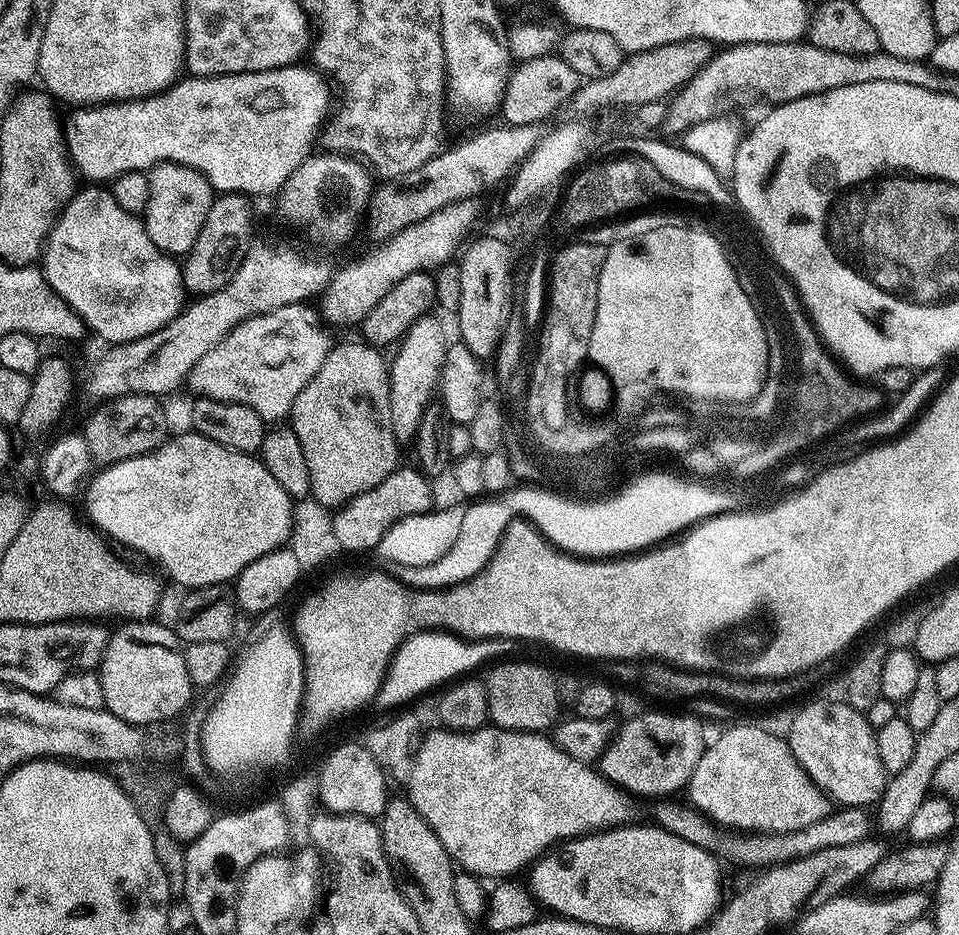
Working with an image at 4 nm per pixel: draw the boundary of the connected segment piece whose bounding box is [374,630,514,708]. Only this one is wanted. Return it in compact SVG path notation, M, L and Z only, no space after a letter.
M443 630L405 634L394 654L390 654L388 660L384 660L384 672L380 672L382 680L376 680L380 689L376 692L375 707L392 708L395 704L404 704L407 700L430 691L431 688L439 689L471 673L468 671L478 667L483 660L488 660L491 656L500 656L512 647L513 641L508 638L476 638L469 642Z

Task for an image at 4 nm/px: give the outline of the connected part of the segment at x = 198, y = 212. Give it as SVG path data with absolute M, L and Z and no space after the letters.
M158 164L148 172L150 182L150 202L143 214L144 229L150 234L150 242L158 246L158 250L167 252L173 258L183 258L194 246L194 241L206 222L206 214L210 214L210 206L214 193L210 182L198 170L181 164Z

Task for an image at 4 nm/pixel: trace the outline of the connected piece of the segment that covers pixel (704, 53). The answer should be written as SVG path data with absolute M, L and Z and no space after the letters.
M686 40L683 44L667 44L652 52L633 52L606 78L584 80L576 89L570 101L570 108L576 112L596 112L599 108L616 108L621 104L628 110L635 110L639 104L667 101L679 92L681 86L714 55L713 45L707 40Z

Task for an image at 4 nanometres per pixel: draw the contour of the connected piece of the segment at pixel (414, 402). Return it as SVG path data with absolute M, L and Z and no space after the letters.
M434 314L420 316L399 341L395 349L396 356L391 359L389 365L391 428L397 443L406 444L413 441L421 416L439 387L447 345L444 326Z

